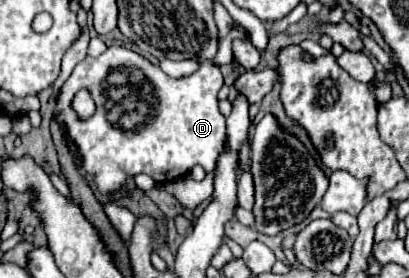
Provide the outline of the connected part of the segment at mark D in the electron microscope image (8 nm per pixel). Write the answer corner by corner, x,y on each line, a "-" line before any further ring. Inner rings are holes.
110,45
100,57
86,57
74,67
72,75
62,85
54,117
66,125
68,137
76,143
78,153
82,155
82,169
94,177
100,193
116,193
124,189
126,181
136,177
138,173
146,173
160,183
170,183
178,177
184,177
194,165
202,165
206,173
214,169
216,157
226,137
224,115
218,109
216,97
222,85
222,73
210,61
200,61
200,69
188,77
172,79
142,55
122,45
-
124,65
136,65
152,81
158,97
156,115
150,123
137,131
116,129
116,125
106,119
108,109
106,97
102,95
102,81
112,69
-
80,89
88,89
96,103
96,113
88,119
76,117
76,111
72,109
72,97

